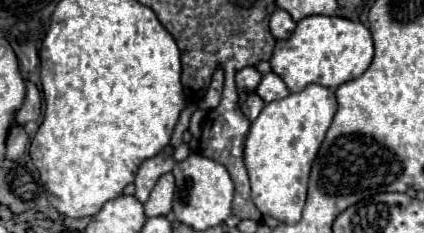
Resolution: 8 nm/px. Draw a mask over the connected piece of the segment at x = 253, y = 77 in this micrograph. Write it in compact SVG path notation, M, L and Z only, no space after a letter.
M245 67L241 71L237 71L235 75L237 81L237 89L239 91L247 91L247 93L254 92L261 81L261 73L255 67Z

